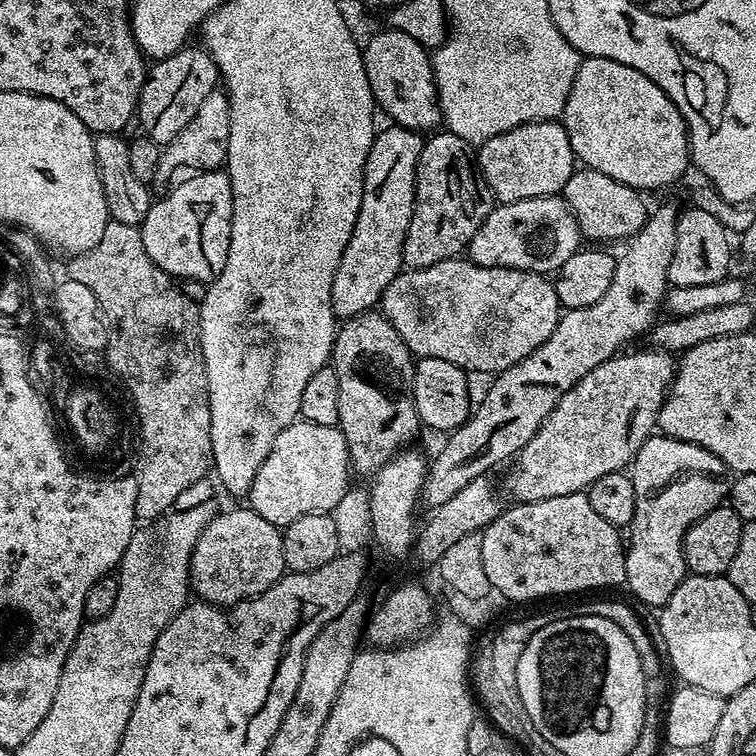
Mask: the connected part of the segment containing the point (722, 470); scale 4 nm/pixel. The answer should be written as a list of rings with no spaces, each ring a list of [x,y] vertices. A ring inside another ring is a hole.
[[[663,434],[648,437],[632,459],[630,475],[634,482],[634,518],[624,553],[626,588],[642,603],[662,606],[688,572],[684,557],[686,530],[729,499],[734,476],[722,458],[710,454],[710,450]]]

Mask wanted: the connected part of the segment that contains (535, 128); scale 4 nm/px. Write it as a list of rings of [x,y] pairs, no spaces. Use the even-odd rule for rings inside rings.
[[[554,120],[530,122],[490,138],[486,143],[479,145],[478,163],[481,176],[486,178],[493,197],[501,204],[522,202],[526,198],[555,196],[563,193],[566,182],[578,167],[576,155],[570,146],[570,138],[566,134],[563,123]]]

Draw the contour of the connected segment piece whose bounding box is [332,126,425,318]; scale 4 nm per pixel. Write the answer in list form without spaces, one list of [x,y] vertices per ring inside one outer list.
[[[388,126],[385,132],[383,129],[376,133],[364,167],[362,206],[358,210],[358,222],[354,222],[354,234],[350,234],[350,242],[346,242],[346,250],[342,250],[342,262],[338,262],[338,270],[334,274],[332,309],[337,318],[357,316],[375,309],[386,286],[390,286],[390,282],[394,282],[394,278],[405,267],[404,243],[406,230],[410,226],[412,207],[416,201],[416,167],[424,142],[425,137],[421,133],[413,132],[411,128]]]

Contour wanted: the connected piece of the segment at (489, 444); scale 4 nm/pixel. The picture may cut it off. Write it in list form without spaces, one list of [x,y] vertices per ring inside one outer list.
[[[660,204],[657,208],[653,207],[648,214],[648,220],[642,225],[633,236],[629,236],[623,245],[624,253],[616,256],[616,265],[614,266],[614,278],[610,286],[606,289],[606,294],[594,302],[594,306],[578,306],[577,308],[567,309],[561,315],[558,326],[554,326],[554,334],[538,346],[522,362],[510,366],[505,372],[495,373],[492,385],[488,388],[488,393],[484,397],[479,397],[474,411],[469,416],[468,421],[462,426],[458,426],[454,431],[447,433],[444,445],[426,468],[424,478],[424,491],[422,493],[422,504],[425,509],[431,510],[442,506],[442,502],[447,502],[458,494],[458,490],[466,490],[470,482],[479,480],[489,475],[495,464],[511,461],[516,453],[521,452],[538,434],[538,426],[546,422],[550,410],[558,406],[562,394],[570,390],[586,374],[594,370],[602,362],[609,360],[611,356],[617,355],[621,351],[623,344],[631,342],[635,336],[643,337],[648,329],[652,327],[661,311],[665,295],[670,287],[668,283],[668,271],[670,270],[670,258],[674,258],[674,242],[676,241],[676,218],[678,208],[672,204]]]

